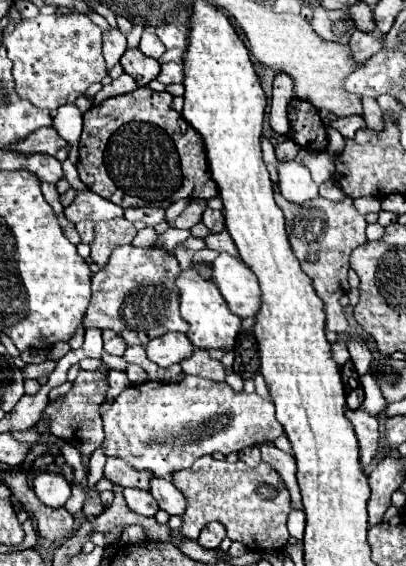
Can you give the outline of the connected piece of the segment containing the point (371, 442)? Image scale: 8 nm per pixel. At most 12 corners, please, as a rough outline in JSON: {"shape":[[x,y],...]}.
{"shape":[[345,408],[365,466],[377,454],[379,424],[361,408]]}

